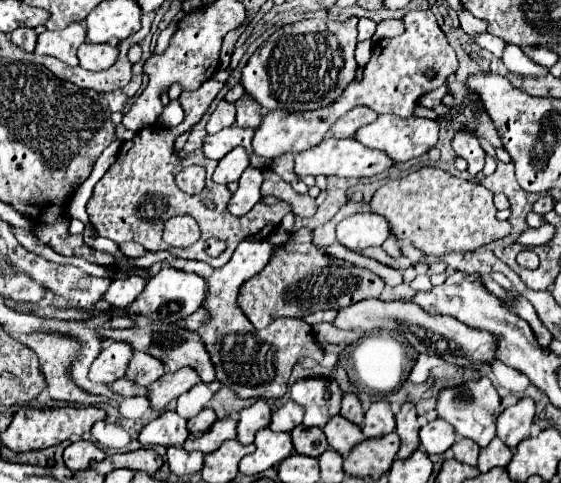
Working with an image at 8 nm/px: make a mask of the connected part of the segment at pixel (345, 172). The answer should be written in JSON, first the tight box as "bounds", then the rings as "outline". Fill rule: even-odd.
{"bounds":[294,138,394,178],"outline":[[[324,138],[320,142],[320,146],[300,152],[296,154],[296,164],[294,164],[294,172],[298,176],[340,176],[340,178],[368,178],[374,174],[382,174],[386,170],[390,170],[394,166],[394,162],[388,158],[388,154],[384,154],[382,150],[372,150],[366,148],[364,144],[356,142],[356,138]]]}

